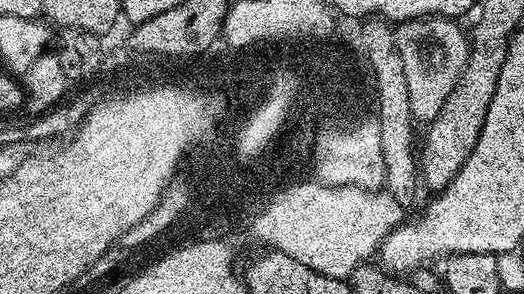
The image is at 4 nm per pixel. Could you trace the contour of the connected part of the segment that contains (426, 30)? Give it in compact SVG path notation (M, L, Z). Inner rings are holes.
M415 17L395 26L396 51L405 65L412 115L417 122L427 123L435 119L466 67L470 37L465 30L464 33L460 30L460 24L459 20L450 17Z

